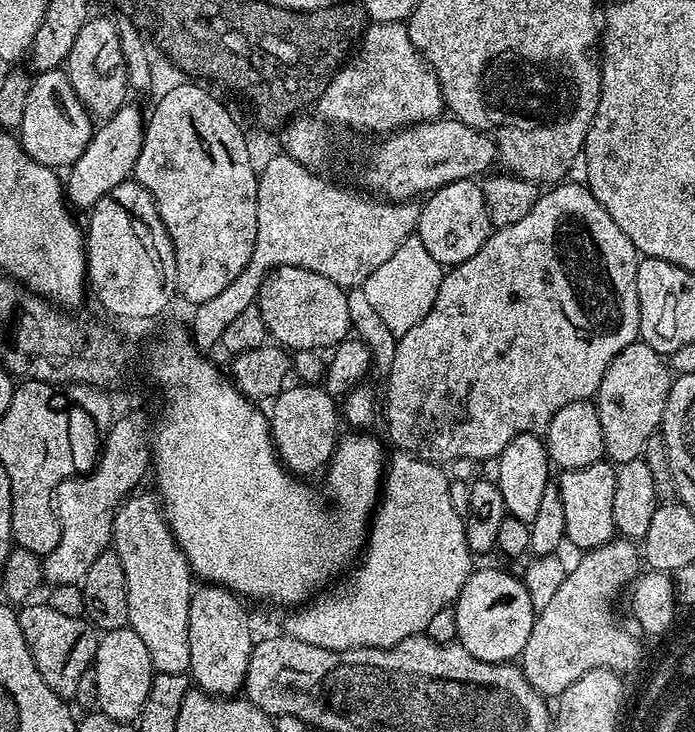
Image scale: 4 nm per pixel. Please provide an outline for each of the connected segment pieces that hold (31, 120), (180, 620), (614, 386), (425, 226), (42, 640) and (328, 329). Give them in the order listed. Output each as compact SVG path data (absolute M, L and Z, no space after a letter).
M55 68L39 73L26 94L26 111L22 113L22 122L18 129L20 145L42 166L53 170L67 170L90 142L94 131L94 121L82 106L74 86L70 86L67 71Z
M129 495L128 499L116 509L116 517L112 523L112 543L118 559L122 562L122 570L126 570L126 590L128 591L128 627L142 638L146 651L150 654L150 662L156 672L162 674L185 674L190 666L190 598L194 591L194 573L184 557L184 552L172 537L165 520L162 505L155 495Z
M643 342L626 346L626 350L619 352L614 362L610 362L596 391L594 403L598 410L598 422L602 422L604 455L613 465L619 466L643 457L646 442L650 442L650 438L657 435L661 427L666 410L666 398L672 381L673 377L670 375L670 368L665 357Z
M470 179L450 182L423 201L415 235L434 261L441 266L455 266L478 254L492 231L492 223L486 214L484 189L475 179Z
M29 602L19 609L22 634L28 643L30 654L34 658L34 666L38 666L38 674L42 674L42 682L54 690L66 702L75 697L78 682L82 674L93 667L96 658L98 632L87 619L69 618L66 614L58 614L47 602Z
M298 266L273 268L262 282L258 303L262 322L266 322L269 337L288 350L331 350L349 339L348 327L352 312L348 309L348 295L344 288L330 278Z

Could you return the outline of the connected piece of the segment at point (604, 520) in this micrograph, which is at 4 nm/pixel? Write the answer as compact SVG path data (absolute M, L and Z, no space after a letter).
M607 459L581 468L565 468L559 473L558 483L562 506L566 513L566 540L570 545L587 550L608 544L617 535L614 526L614 482L616 468Z

